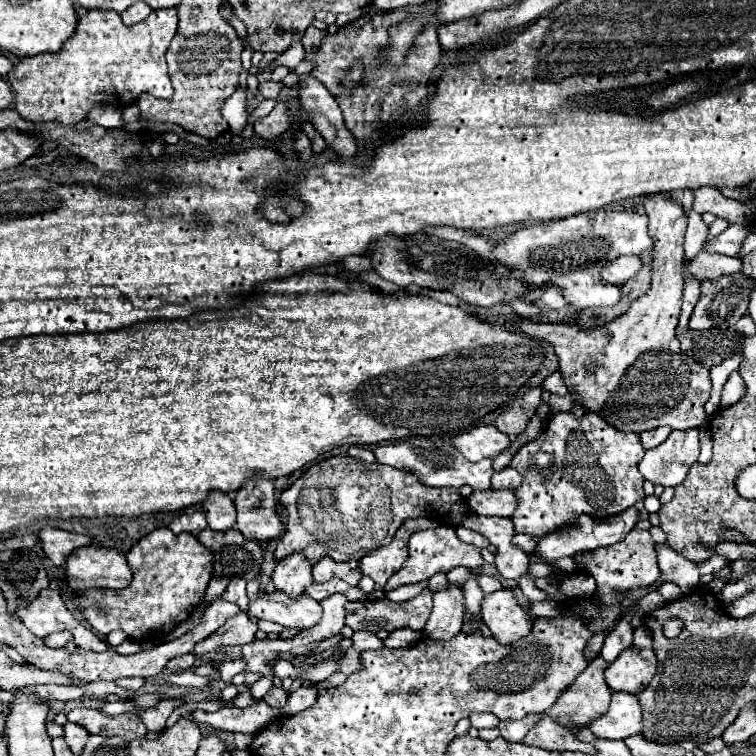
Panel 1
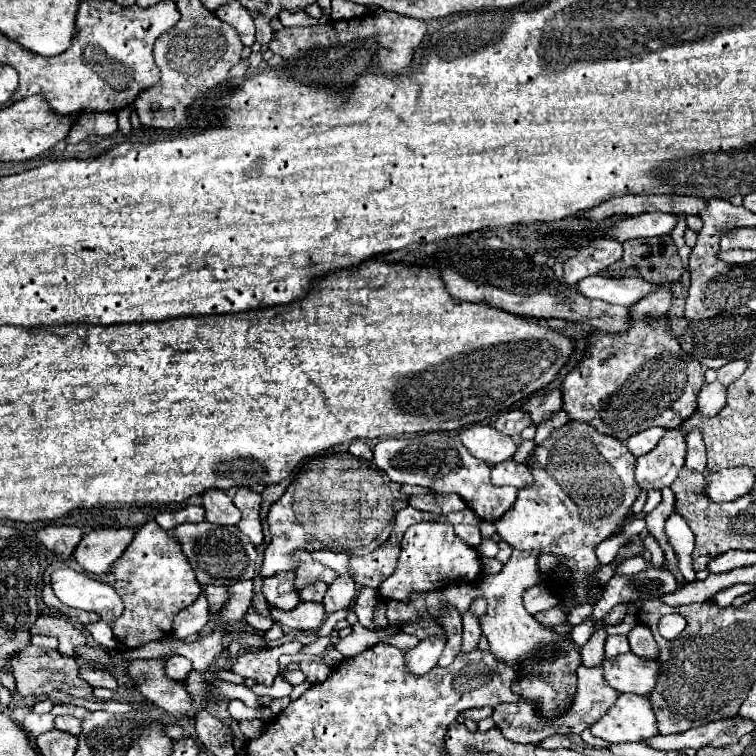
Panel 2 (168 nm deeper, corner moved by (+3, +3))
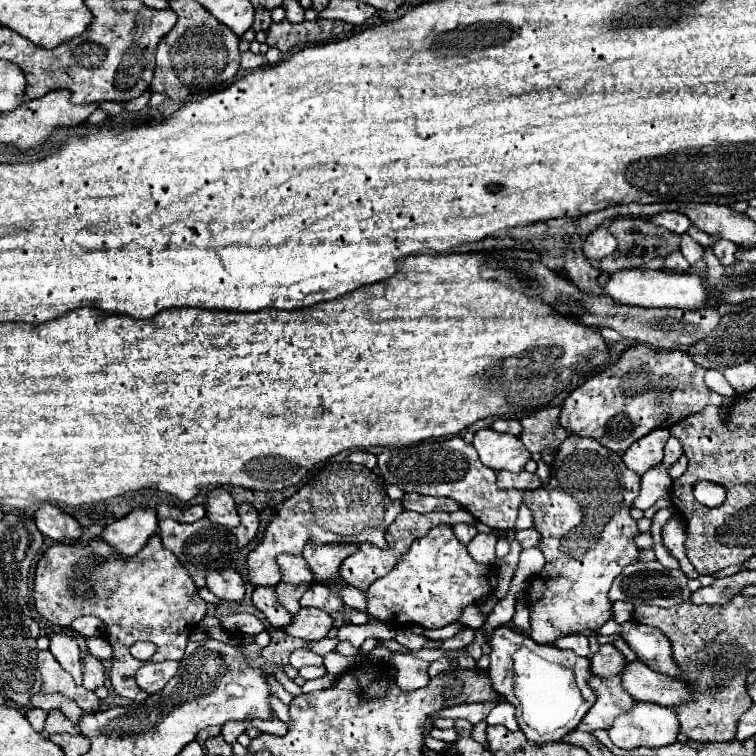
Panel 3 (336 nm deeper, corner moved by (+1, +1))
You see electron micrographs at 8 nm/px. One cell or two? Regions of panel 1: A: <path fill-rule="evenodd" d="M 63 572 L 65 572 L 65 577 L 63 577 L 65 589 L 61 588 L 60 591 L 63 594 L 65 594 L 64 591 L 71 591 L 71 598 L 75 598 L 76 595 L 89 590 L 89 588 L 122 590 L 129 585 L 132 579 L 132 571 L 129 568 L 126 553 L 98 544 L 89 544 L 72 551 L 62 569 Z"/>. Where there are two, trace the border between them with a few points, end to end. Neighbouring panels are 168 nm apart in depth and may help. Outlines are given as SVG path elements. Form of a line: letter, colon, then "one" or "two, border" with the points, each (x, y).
A: one

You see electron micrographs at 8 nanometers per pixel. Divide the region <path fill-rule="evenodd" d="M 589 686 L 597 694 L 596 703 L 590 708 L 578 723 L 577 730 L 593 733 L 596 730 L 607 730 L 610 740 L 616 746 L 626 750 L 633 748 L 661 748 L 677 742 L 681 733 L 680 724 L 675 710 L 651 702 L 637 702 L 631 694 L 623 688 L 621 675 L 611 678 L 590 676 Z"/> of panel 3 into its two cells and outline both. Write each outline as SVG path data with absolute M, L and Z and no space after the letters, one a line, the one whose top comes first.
M621 675L611 678L590 676L589 686L597 694L596 703L578 723L577 730L593 733L596 730L609 730L613 722L633 709L637 700L623 688Z
M637 702L607 731L612 743L626 750L668 747L681 733L676 711L651 702Z

